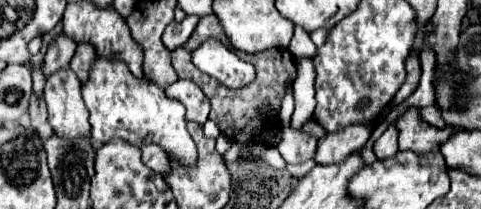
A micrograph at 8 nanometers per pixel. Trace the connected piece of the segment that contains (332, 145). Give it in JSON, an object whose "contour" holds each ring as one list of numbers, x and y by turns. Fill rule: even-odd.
{"contour":[[350,125,346,129,340,129,338,133,328,133,320,137,314,161,320,165,332,165,344,161,350,153,360,151,366,141,370,139,372,131,366,129,366,125]]}

